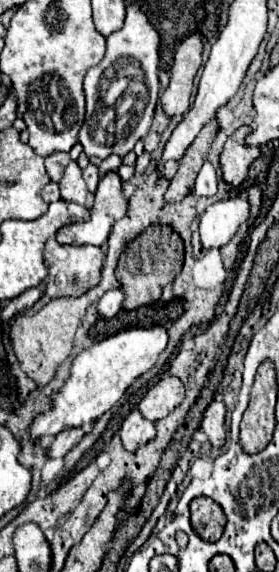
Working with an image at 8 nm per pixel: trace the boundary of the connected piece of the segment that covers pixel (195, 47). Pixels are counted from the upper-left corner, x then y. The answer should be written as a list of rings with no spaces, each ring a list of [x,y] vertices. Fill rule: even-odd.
[[[199,32],[187,36],[177,48],[171,68],[171,82],[161,96],[161,106],[167,116],[185,114],[189,110],[193,78],[201,66],[201,52],[203,52],[203,42]]]

